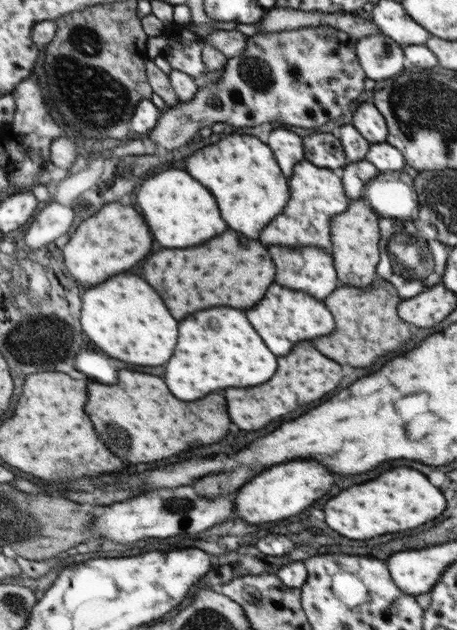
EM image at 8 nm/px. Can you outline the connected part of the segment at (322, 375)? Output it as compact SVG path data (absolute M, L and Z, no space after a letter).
M302 341L286 357L278 357L278 371L270 381L266 381L266 385L248 389L226 389L230 419L244 431L262 429L270 421L292 413L292 409L298 409L304 403L324 399L330 391L338 387L342 377L342 367L336 361L324 357L310 341Z

